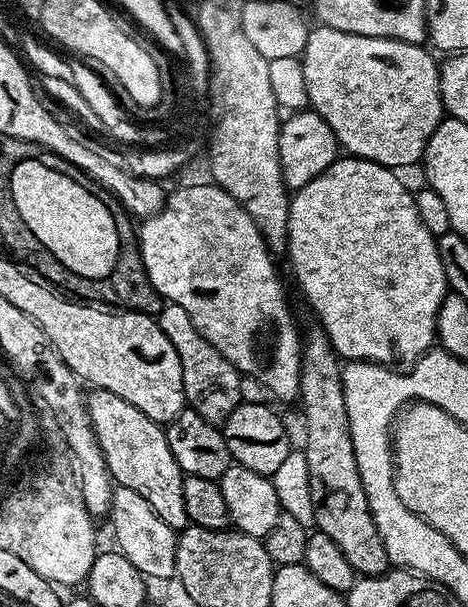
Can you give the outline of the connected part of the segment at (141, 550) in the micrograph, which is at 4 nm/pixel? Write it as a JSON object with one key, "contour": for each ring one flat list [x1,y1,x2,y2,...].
{"contour":[[114,486,107,522,113,526,113,535,117,538,116,550,125,555,127,561,131,561,131,565,135,565,135,569,139,569,146,580,174,578,177,535,167,525,163,525,163,521,159,521,155,509,151,509,151,505,147,505,139,493]]}

